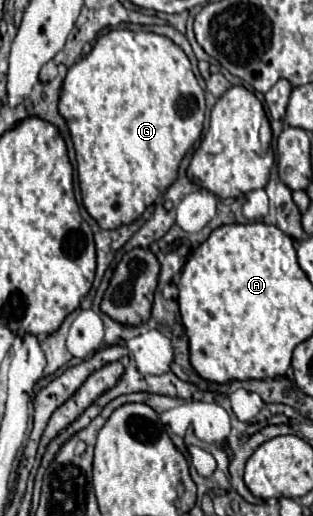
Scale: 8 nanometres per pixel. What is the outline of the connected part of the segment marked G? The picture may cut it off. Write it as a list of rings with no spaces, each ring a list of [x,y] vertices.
[[[126,28],[120,30],[110,30],[108,34],[100,36],[98,42],[94,44],[92,52],[84,58],[80,58],[70,72],[66,74],[66,80],[62,84],[62,92],[60,92],[60,104],[58,110],[62,114],[62,118],[68,124],[70,130],[70,138],[76,150],[76,164],[78,164],[78,180],[80,180],[80,192],[82,192],[82,202],[84,208],[88,210],[88,214],[106,230],[114,230],[126,224],[132,224],[134,220],[138,220],[144,210],[148,206],[154,204],[154,200],[158,198],[158,194],[162,194],[174,180],[176,180],[176,170],[180,166],[180,160],[184,158],[184,154],[194,146],[194,142],[200,138],[202,134],[202,126],[204,126],[204,90],[200,88],[190,60],[186,58],[186,54],[182,52],[182,48],[178,48],[170,38],[154,34],[154,32],[132,32]]]

